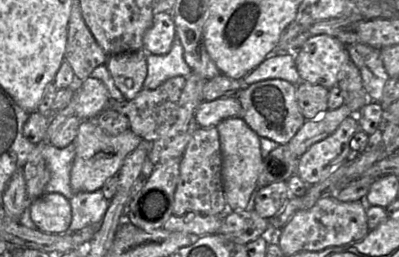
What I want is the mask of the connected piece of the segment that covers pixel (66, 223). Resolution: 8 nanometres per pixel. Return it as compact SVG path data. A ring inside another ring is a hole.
M44 193L29 209L37 230L54 235L68 231L72 221L71 203L62 194Z

